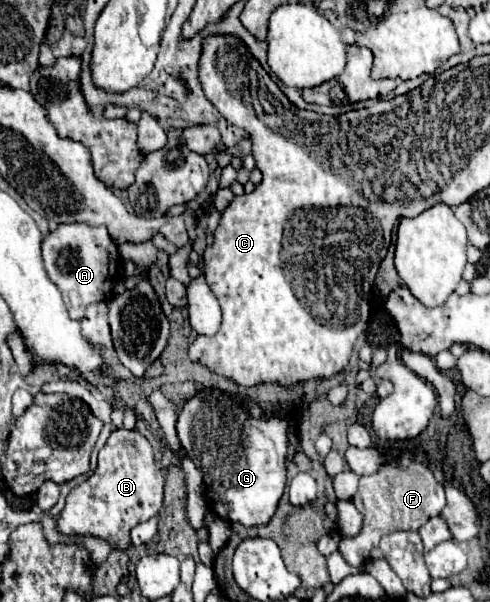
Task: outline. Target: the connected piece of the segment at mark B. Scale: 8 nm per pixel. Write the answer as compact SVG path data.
M118 429L114 431L106 445L98 453L98 467L90 479L80 483L70 491L66 497L66 505L58 517L56 529L58 533L64 535L84 535L84 537L98 537L104 539L112 545L112 549L126 551L132 547L130 541L130 531L138 525L154 517L162 509L162 499L164 499L164 475L162 469L154 461L154 451L152 445L146 441L146 437L138 431L128 431L128 429Z

